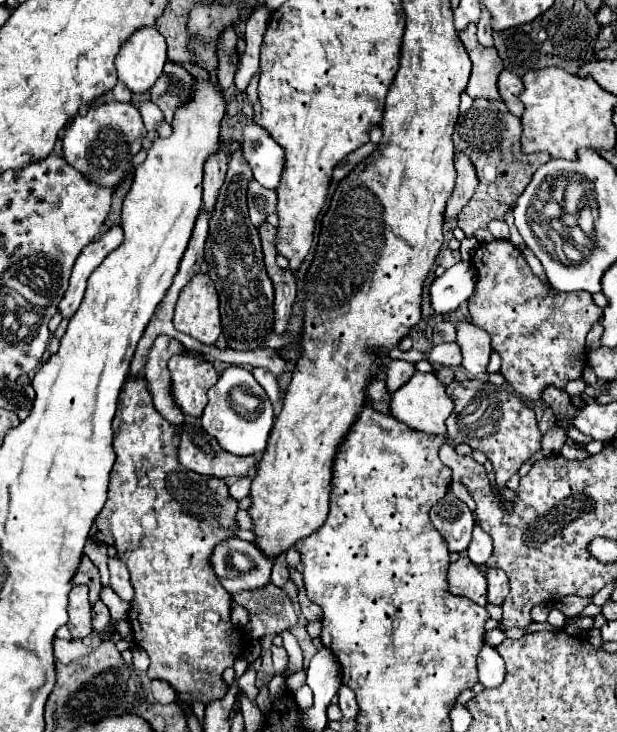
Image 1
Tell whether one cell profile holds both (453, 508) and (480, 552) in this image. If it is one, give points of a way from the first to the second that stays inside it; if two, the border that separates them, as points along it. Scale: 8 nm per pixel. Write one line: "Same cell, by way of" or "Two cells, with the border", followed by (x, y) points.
Two cells, with the border (465, 554), (465, 550), (468, 549), (468, 545), (470, 545), (472, 531), (474, 530), (475, 524)

